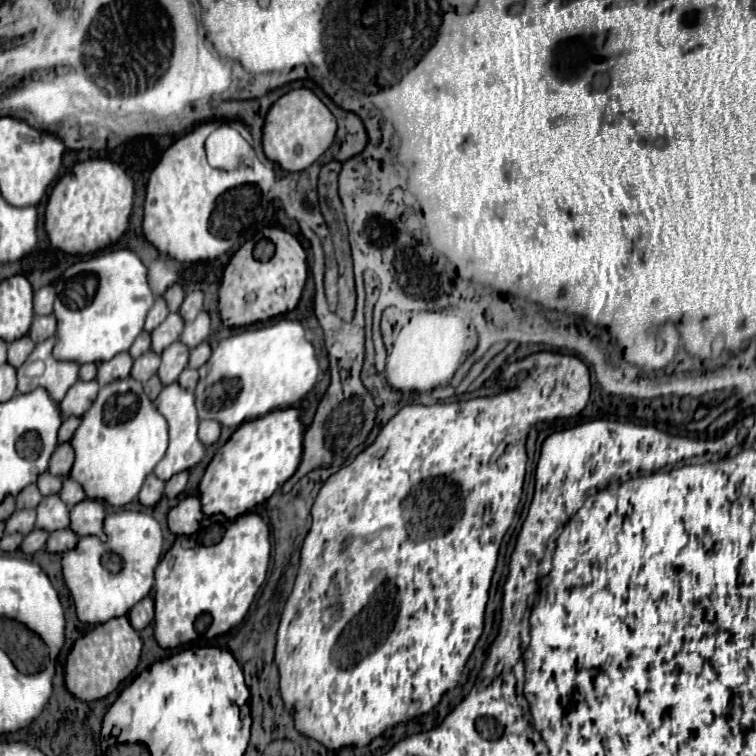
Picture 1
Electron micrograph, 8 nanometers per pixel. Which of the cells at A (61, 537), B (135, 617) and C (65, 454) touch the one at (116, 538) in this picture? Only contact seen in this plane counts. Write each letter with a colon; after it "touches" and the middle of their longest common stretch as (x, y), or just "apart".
A: touches (72, 548)
B: touches (137, 602)
C: apart

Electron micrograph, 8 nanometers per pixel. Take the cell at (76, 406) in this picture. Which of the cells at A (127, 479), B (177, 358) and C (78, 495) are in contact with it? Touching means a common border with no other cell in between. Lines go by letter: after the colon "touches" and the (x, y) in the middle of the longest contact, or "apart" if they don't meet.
A: touches (91, 403)
B: apart
C: apart

